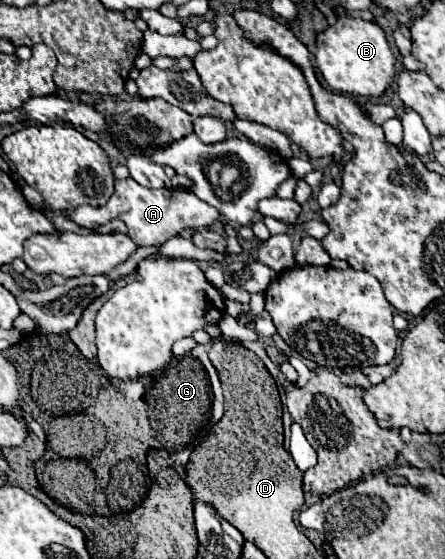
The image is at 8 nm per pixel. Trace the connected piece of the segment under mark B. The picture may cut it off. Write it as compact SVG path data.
M338 17L334 25L318 33L316 45L316 65L334 91L356 93L360 97L372 99L380 97L392 83L392 67L396 65L396 57L380 25L364 19Z

